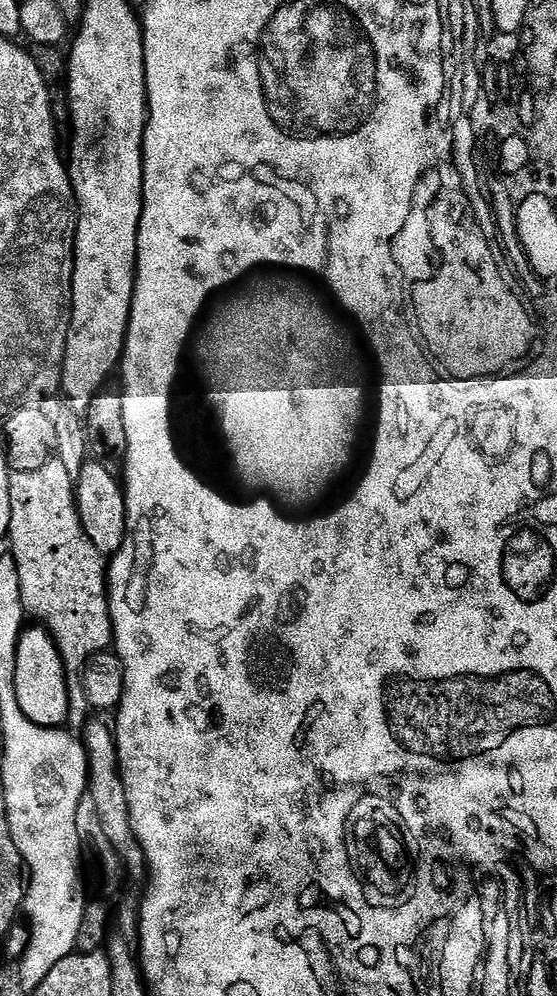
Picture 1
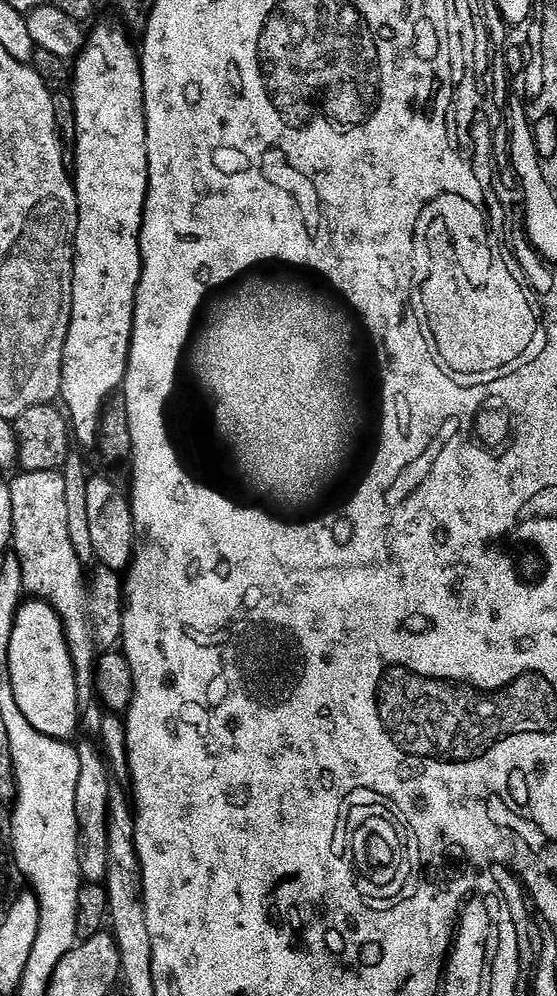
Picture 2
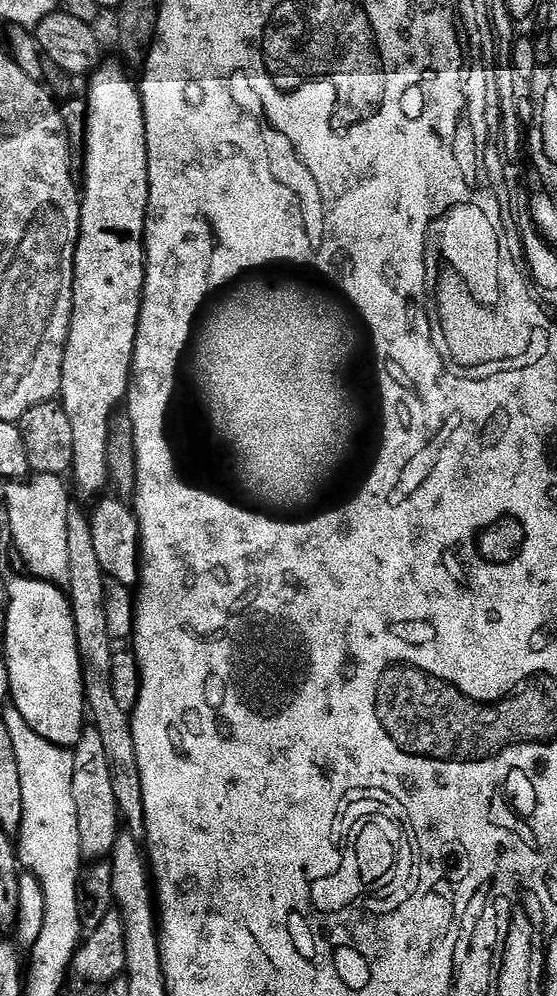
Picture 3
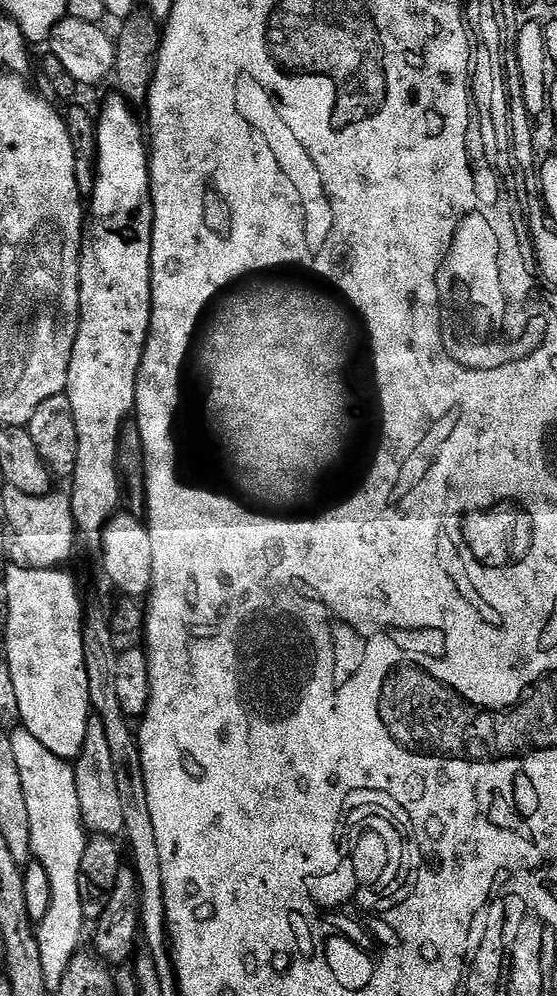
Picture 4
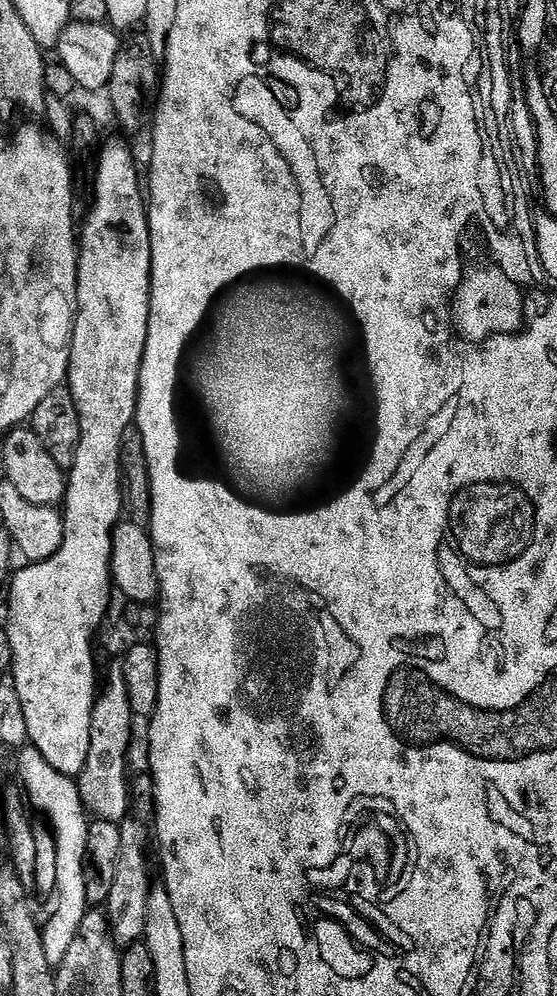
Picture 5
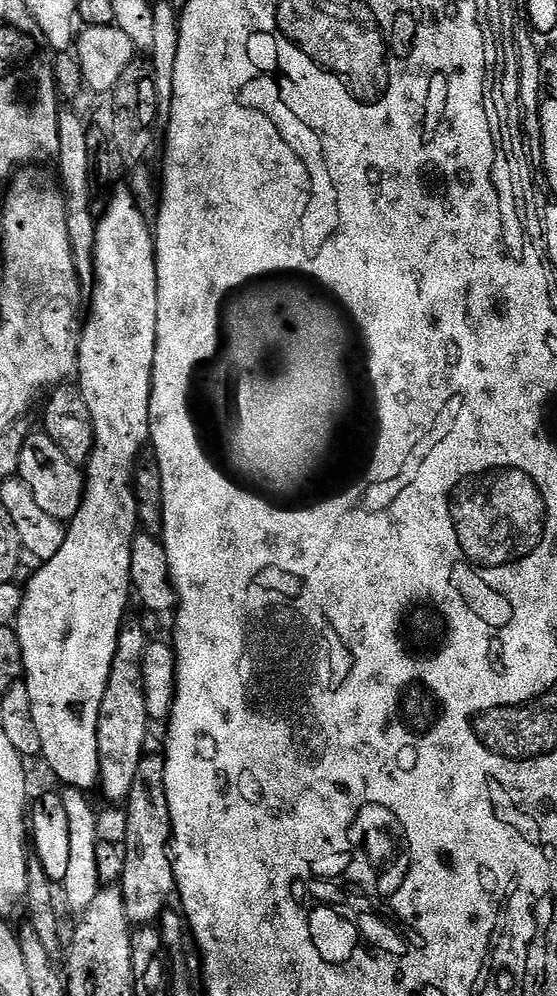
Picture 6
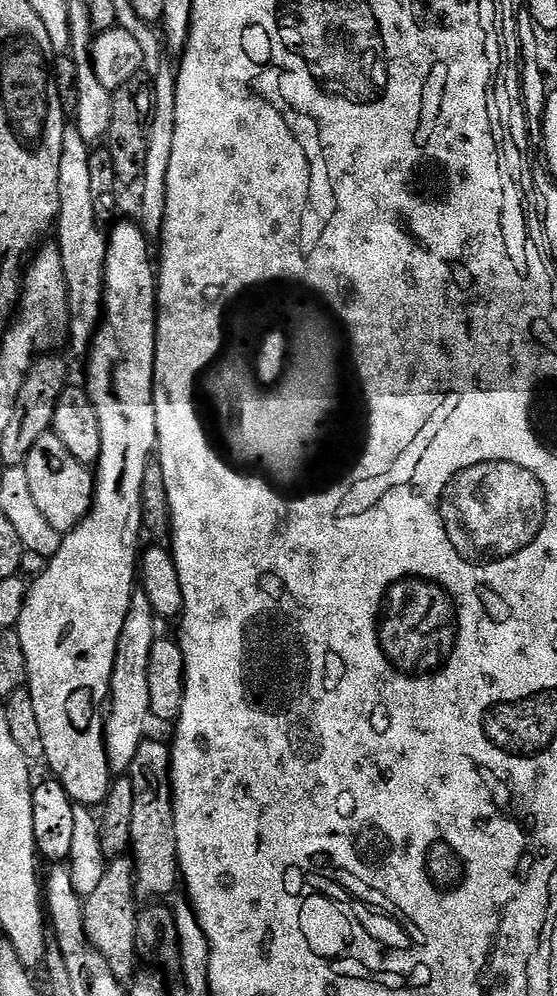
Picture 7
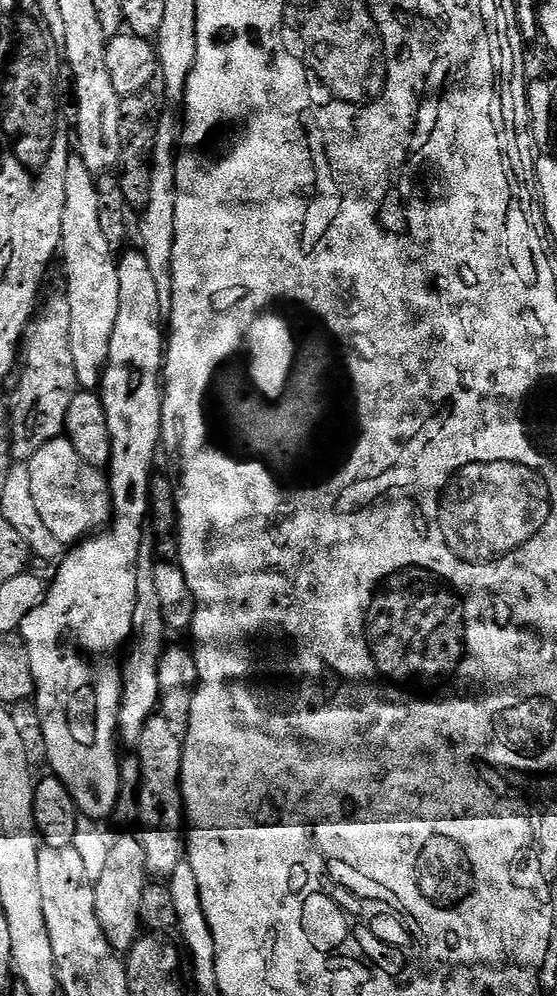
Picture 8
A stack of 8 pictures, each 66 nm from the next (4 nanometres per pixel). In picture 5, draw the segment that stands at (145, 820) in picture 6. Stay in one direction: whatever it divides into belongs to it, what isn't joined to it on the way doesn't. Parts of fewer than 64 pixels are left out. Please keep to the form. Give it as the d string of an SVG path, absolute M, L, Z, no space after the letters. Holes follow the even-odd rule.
M143 774L131 781L129 816L119 823L122 830L122 846L118 854L118 866L114 874L114 886L106 905L106 915L110 935L117 945L127 946L143 941L146 930L147 902L154 880L152 868L148 865L148 840L150 844L150 824L156 810L156 795L151 775Z

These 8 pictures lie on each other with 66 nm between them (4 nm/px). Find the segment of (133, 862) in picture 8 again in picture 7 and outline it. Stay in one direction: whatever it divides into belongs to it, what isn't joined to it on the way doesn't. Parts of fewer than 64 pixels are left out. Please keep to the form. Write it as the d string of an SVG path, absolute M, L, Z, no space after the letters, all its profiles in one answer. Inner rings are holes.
M122 855L107 861L104 873L102 874L102 882L98 882L98 890L94 890L94 894L90 894L83 901L84 929L88 935L88 940L92 943L93 948L97 948L100 951L102 958L108 960L110 970L121 978L127 977L128 971L130 971L129 973L133 971L132 955L137 955L138 952L138 945L136 943L138 903L136 904L136 896L138 897L138 885L136 882L135 863L127 855Z

